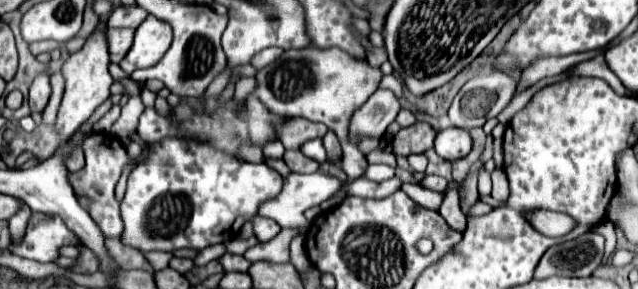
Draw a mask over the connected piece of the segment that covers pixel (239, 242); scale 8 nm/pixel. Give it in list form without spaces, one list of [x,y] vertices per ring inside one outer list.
[[[250,237],[250,239],[230,239],[230,241],[226,241],[226,247],[228,247],[228,253],[244,255],[244,251],[254,247],[256,243],[258,243],[256,237]]]

